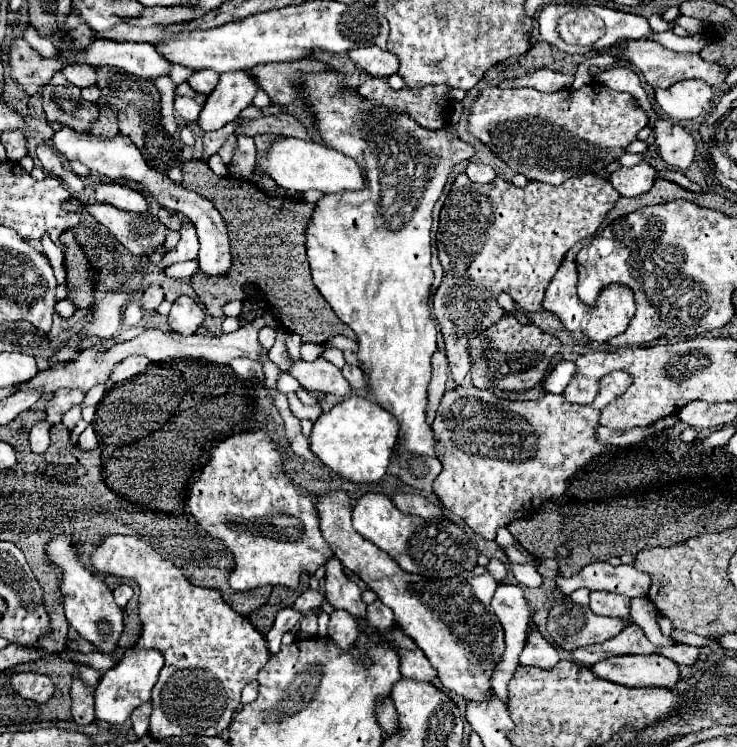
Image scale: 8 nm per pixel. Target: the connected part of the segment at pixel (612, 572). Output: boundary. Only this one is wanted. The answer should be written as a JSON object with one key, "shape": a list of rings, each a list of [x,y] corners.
{"shape":[[[599,562],[583,568],[579,574],[571,578],[557,576],[557,586],[565,594],[571,594],[579,588],[589,588],[589,590],[617,592],[635,598],[635,596],[647,596],[649,576],[633,566],[623,566],[623,564],[611,566],[609,562]]]}

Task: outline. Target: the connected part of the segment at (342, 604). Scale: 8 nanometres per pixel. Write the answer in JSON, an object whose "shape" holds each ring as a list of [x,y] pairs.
{"shape":[[[335,556],[325,562],[325,598],[333,608],[347,610],[355,618],[365,614],[365,602],[361,600],[359,586],[345,576],[343,566]]]}

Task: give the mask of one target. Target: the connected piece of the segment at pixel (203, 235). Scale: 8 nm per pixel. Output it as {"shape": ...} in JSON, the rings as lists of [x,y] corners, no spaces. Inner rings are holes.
{"shape":[[[61,126],[51,138],[51,146],[55,150],[59,150],[59,154],[63,158],[83,162],[91,172],[105,174],[113,180],[123,178],[131,184],[143,186],[149,192],[149,198],[155,200],[161,208],[183,212],[187,218],[191,218],[191,222],[197,228],[197,236],[199,236],[199,244],[201,244],[197,258],[199,258],[201,272],[205,272],[207,276],[227,276],[231,272],[233,256],[231,256],[231,246],[229,246],[229,232],[227,232],[225,222],[221,220],[221,214],[217,212],[217,208],[209,200],[205,200],[203,196],[189,192],[183,184],[173,182],[167,174],[163,174],[155,168],[149,168],[143,154],[135,148],[135,144],[127,136],[117,134],[117,136],[113,136],[113,140],[101,140],[97,136],[77,132],[71,126]]]}

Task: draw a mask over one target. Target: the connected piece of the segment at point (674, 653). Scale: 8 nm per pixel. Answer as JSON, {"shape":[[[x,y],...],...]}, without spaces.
{"shape":[[[677,644],[677,646],[673,646],[673,648],[665,648],[667,658],[675,660],[677,664],[693,664],[693,662],[697,662],[697,656],[699,656],[701,652],[704,652],[702,654],[710,655],[710,648],[708,646],[687,646],[687,644]]]}

